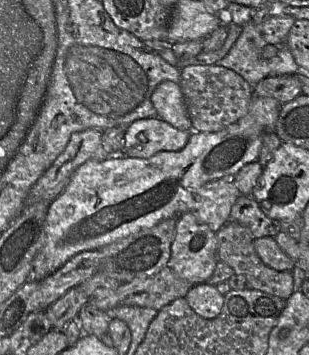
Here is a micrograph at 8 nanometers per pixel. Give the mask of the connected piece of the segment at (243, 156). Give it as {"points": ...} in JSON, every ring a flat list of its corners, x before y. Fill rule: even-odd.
{"points":[[253,94,250,102,248,113,236,123,228,126,219,132,198,133,192,132,186,146,175,152,159,152,147,159,131,158,131,157,107,157,103,160,90,160,82,164,72,175,68,185,63,192,50,202,47,216,45,220,45,235,44,241,38,249,35,257,32,260,29,273,29,281,41,281,49,275,55,273,65,262,71,259,74,255,78,255,85,251,100,250,101,248,114,243,120,239,126,238,143,229,151,228,161,221,184,214,192,209,192,193,199,189,204,184,217,179,232,178,239,170,247,164,258,161,261,147,262,136,265,131,273,131,279,118,281,103,274,98,259,97]]}

